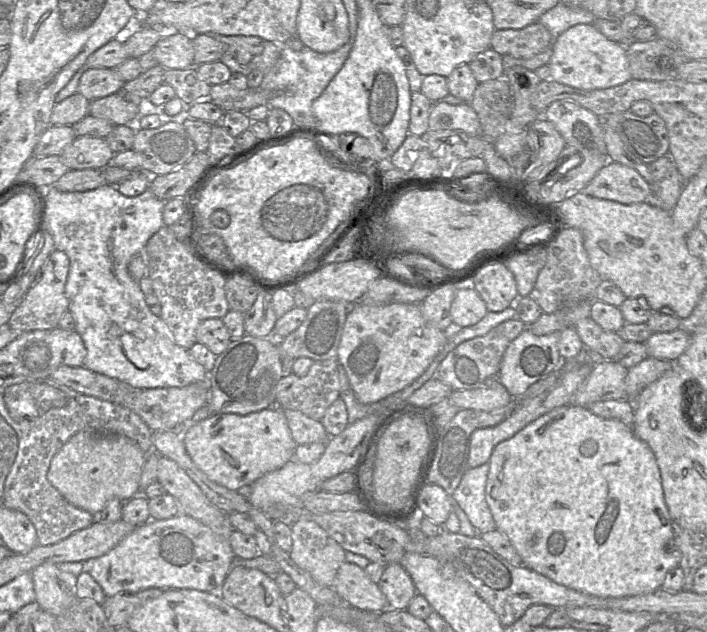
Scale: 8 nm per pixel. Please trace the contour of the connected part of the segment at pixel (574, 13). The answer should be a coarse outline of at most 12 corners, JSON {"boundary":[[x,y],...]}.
{"boundary":[[559,2],[537,22],[551,34],[548,47],[577,24],[593,24],[588,10]]}

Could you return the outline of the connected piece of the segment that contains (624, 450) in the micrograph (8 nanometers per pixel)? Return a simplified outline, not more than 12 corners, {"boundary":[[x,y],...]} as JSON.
{"boundary":[[563,405],[493,449],[524,566],[597,597],[678,567],[631,426]]}

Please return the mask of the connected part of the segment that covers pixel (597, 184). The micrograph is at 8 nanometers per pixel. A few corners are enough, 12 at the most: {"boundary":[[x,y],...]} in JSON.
{"boundary":[[609,160],[582,192],[629,205],[654,189],[635,169]]}

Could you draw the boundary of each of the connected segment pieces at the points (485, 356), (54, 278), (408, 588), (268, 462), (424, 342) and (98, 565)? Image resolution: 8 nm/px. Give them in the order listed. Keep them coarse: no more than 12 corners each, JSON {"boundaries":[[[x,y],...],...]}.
{"boundaries":[[[504,321],[450,351],[437,379],[453,390],[481,388],[527,325]],[[55,249],[8,326],[58,327],[69,310],[68,256]],[[400,564],[386,565],[378,586],[390,609],[407,610],[417,594]],[[284,410],[213,414],[182,435],[213,482],[243,492],[294,459]],[[419,304],[349,306],[337,359],[372,404],[446,342]],[[179,513],[87,570],[106,596],[220,593],[228,538]]]}

